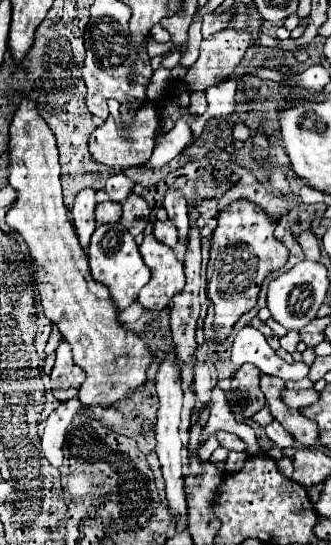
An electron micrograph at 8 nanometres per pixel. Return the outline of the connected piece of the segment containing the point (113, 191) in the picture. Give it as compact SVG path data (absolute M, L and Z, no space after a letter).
M115 174L107 180L107 186L105 186L105 194L109 196L109 200L113 202L125 202L129 198L129 194L135 192L135 182L131 178L127 178L125 174Z

